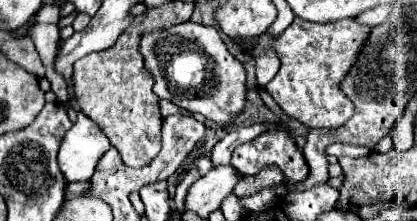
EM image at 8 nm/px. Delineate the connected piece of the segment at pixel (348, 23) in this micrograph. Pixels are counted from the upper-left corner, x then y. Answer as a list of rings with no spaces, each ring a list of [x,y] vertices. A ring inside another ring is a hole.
[[[296,17],[290,27],[276,39],[270,39],[266,33],[256,39],[256,49],[252,51],[252,57],[260,55],[266,45],[272,45],[278,51],[282,65],[276,73],[276,83],[268,83],[266,91],[288,117],[300,121],[306,127],[336,129],[338,125],[344,125],[344,121],[348,121],[354,113],[352,101],[348,101],[348,97],[340,93],[340,81],[342,77],[346,77],[352,61],[356,61],[356,53],[360,45],[364,45],[368,33],[370,27],[360,25],[354,19],[316,25]]]

